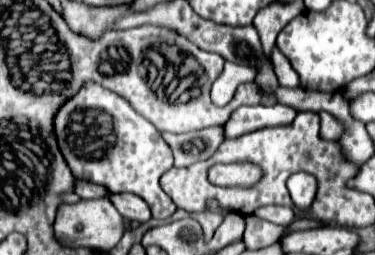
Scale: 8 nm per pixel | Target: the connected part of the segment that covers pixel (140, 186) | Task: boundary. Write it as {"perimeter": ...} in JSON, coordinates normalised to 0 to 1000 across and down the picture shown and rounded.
{"perimeter":[[[235,322],[160,424],[144,486],[155,573],[208,706],[272,722],[299,761],[352,753],[384,776],[416,863],[448,863],[464,839],[469,800],[421,722],[427,690],[464,651],[459,588],[411,486],[368,447],[336,384]]]}

